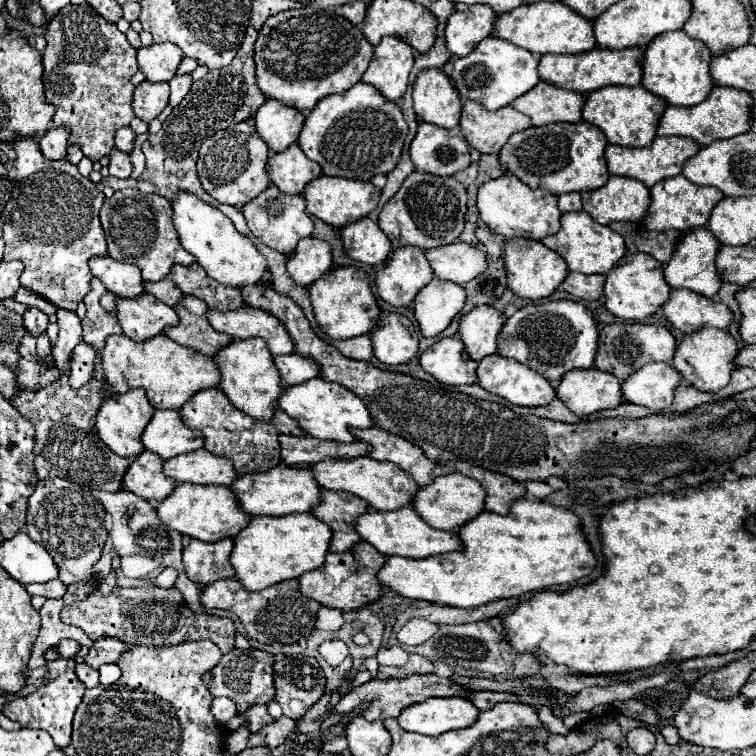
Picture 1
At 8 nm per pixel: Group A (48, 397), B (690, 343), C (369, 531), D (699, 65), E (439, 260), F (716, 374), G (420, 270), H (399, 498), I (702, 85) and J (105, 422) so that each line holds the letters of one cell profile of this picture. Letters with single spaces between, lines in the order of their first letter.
A
B F
C
D I
E
G
H
J

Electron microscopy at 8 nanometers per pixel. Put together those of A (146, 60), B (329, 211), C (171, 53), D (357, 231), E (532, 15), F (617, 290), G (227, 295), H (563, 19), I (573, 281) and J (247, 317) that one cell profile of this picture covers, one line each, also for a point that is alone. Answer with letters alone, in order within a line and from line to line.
A C
B
D
E H
F
G
I
J

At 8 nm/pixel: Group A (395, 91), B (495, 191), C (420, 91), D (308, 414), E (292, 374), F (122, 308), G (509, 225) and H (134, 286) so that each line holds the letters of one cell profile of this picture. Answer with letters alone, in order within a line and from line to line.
A
B G
C
D
E
F
H

